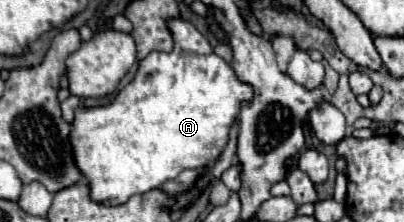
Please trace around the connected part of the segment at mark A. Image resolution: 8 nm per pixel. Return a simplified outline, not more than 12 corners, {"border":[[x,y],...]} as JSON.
{"border":[[189,21],[109,105],[73,161],[121,205],[211,165],[253,95]]}

